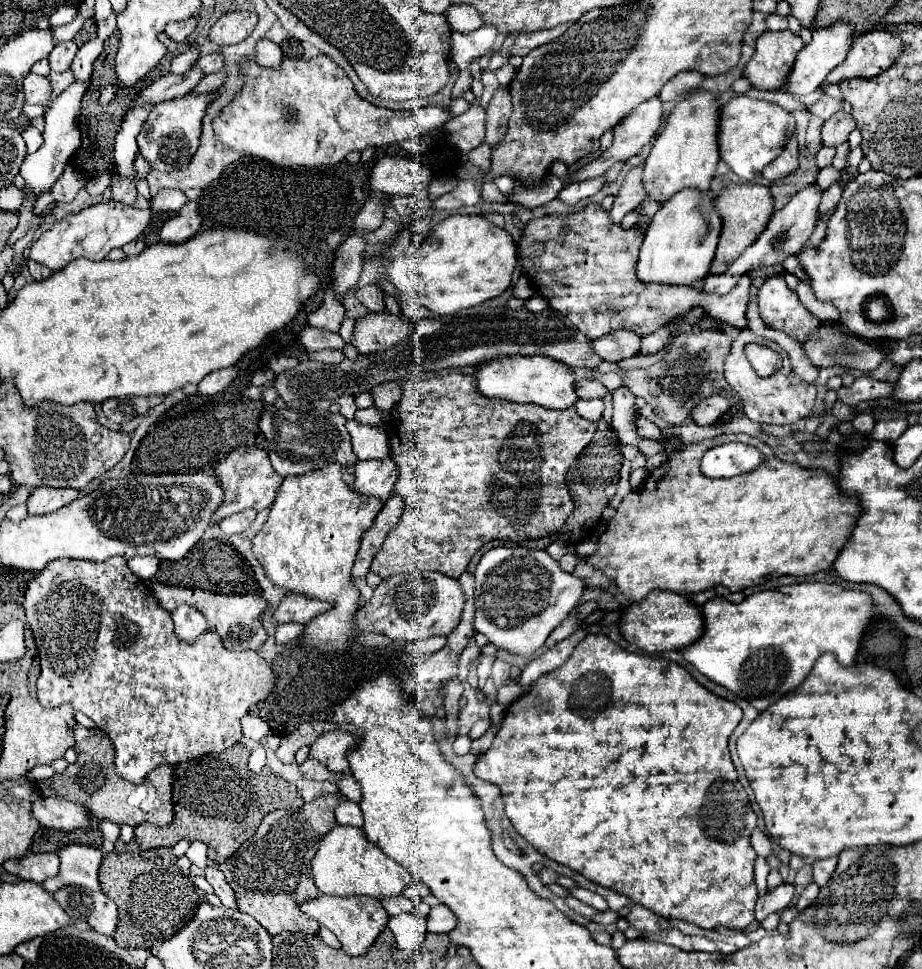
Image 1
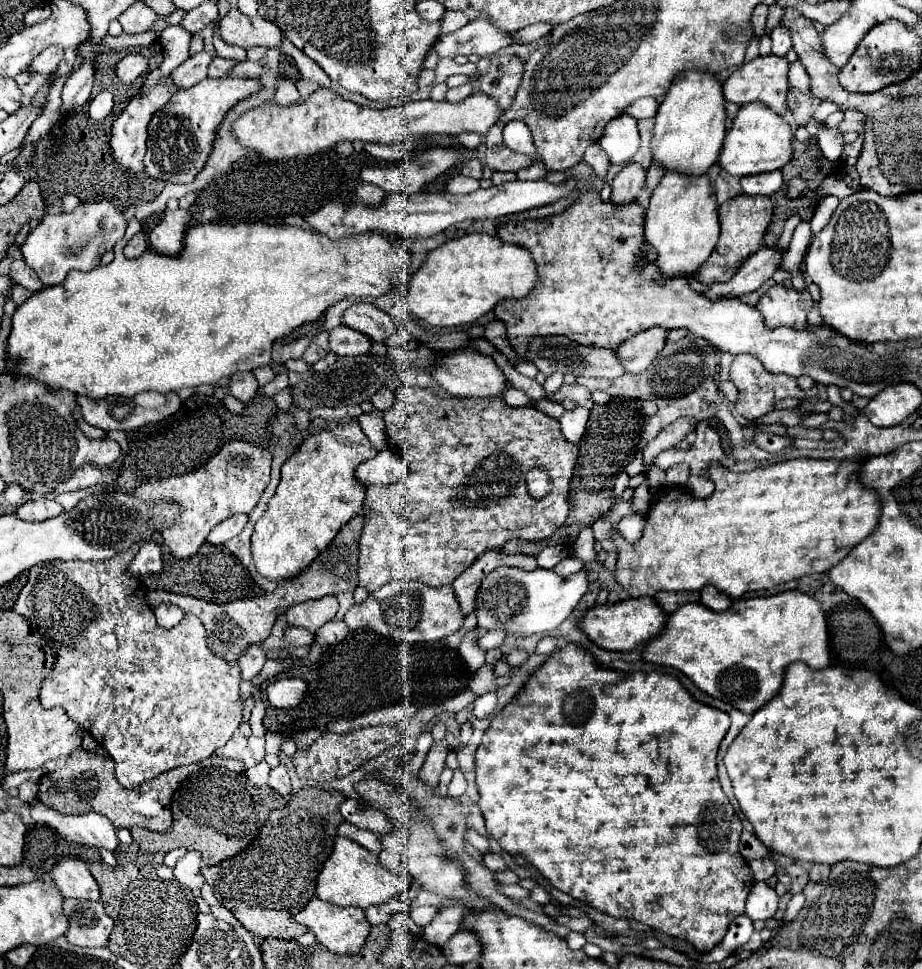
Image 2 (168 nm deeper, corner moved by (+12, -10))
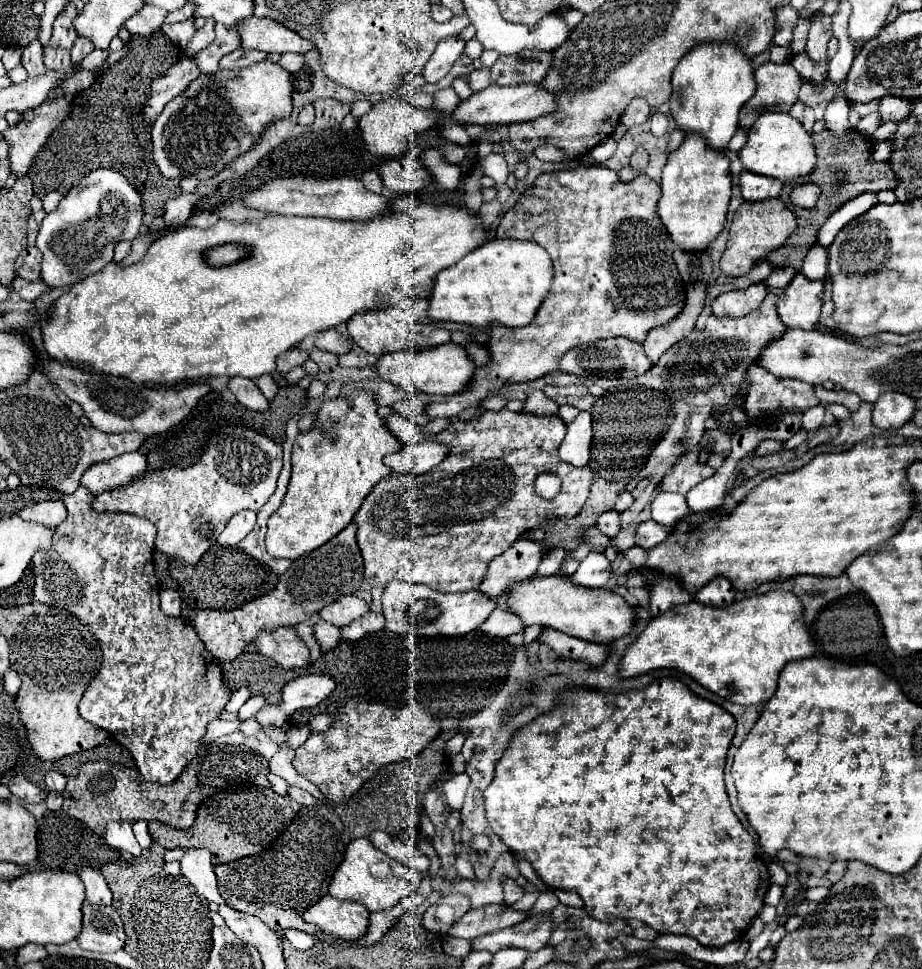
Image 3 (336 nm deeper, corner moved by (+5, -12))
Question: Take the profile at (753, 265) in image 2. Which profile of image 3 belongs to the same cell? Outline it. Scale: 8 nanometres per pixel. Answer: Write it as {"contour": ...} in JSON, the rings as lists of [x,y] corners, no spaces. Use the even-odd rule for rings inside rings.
{"contour":[[[764,280],[754,282],[744,290],[734,290],[734,292],[720,294],[712,302],[714,316],[718,316],[718,318],[722,318],[722,316],[732,316],[732,318],[744,316],[744,314],[756,310],[762,304],[766,294],[768,294],[768,284]]]}

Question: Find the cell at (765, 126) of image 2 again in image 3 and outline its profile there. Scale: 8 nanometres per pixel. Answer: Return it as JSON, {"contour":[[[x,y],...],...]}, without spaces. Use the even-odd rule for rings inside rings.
{"contour":[[[762,112],[758,120],[748,130],[748,142],[738,152],[742,166],[748,172],[778,178],[782,182],[792,182],[798,176],[812,172],[816,164],[816,154],[810,134],[802,128],[802,122],[782,112]]]}

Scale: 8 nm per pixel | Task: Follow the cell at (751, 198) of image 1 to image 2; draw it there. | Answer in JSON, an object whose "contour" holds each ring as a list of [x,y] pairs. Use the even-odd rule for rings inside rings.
{"contour":[[[735,196],[719,206],[719,222],[721,222],[721,236],[719,242],[709,256],[709,260],[699,268],[697,280],[703,284],[715,284],[729,280],[735,270],[741,268],[741,264],[755,252],[763,248],[763,236],[767,232],[767,226],[773,218],[773,202],[769,196]]]}

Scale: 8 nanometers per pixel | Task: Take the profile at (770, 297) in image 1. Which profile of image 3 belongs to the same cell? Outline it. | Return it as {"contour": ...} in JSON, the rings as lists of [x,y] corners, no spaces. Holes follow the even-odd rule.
{"contour":[[[800,272],[778,296],[778,316],[788,328],[812,330],[820,318],[824,304],[824,284],[808,282]]]}

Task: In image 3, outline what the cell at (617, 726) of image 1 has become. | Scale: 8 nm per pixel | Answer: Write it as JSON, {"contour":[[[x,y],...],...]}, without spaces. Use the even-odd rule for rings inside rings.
{"contour":[[[660,678],[642,690],[628,690],[620,694],[582,686],[570,686],[562,694],[564,696],[558,694],[558,700],[564,702],[558,704],[564,706],[556,706],[550,712],[540,714],[530,724],[518,728],[512,734],[502,758],[496,762],[494,778],[490,786],[484,790],[486,818],[492,830],[506,842],[510,850],[522,854],[550,888],[576,892],[584,900],[584,910],[596,920],[616,922],[634,918],[648,924],[658,934],[686,934],[708,948],[720,948],[728,942],[742,938],[746,928],[752,924],[752,920],[758,916],[758,910],[764,904],[764,896],[770,888],[770,874],[762,858],[756,854],[754,838],[750,836],[750,832],[746,832],[738,816],[732,812],[724,786],[724,762],[736,730],[734,716],[728,714],[724,708],[692,694],[680,680],[674,678]],[[650,790],[656,790],[654,796],[658,798],[656,802],[646,804],[642,802],[642,794]]]}

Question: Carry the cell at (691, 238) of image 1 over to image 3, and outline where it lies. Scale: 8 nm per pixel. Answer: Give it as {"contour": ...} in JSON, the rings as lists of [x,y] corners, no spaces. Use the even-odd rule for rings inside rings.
{"contour":[[[686,136],[682,146],[668,156],[668,164],[662,170],[662,196],[658,200],[658,216],[668,230],[672,242],[684,252],[708,250],[726,226],[728,202],[730,202],[732,178],[728,168],[728,158],[724,152],[712,152],[700,136]]]}

